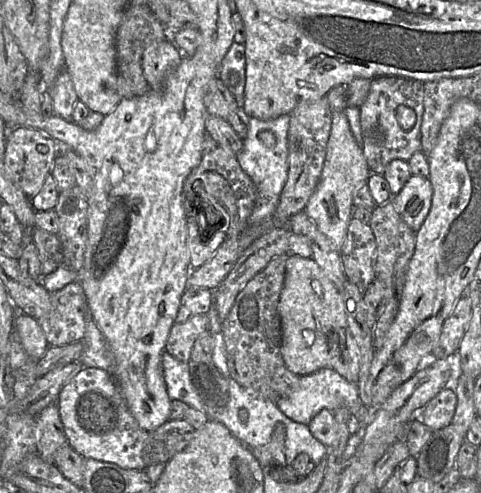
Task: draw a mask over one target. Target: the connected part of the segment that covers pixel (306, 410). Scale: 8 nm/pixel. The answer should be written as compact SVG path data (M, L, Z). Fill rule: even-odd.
M322 368L312 374L300 376L299 388L287 397L279 397L276 401L277 407L291 420L308 426L311 419L322 409L333 411L339 407L345 407L351 415L355 415L360 422L357 434L361 437L370 422L373 409L365 407L358 395L357 384L347 381L334 369Z

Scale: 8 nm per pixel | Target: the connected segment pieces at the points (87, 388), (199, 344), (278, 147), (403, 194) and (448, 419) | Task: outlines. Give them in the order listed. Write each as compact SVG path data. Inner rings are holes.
M82 367L61 389L56 405L67 443L83 458L115 463L125 469L145 470L144 449L148 431L139 426L129 411L111 372Z
M209 331L197 337L188 361L189 373L203 403L211 410L222 410L229 400L229 384L213 363L213 347Z
M290 113L268 120L250 117L247 135L243 138L243 147L236 154L241 168L250 177L256 189L256 200L249 217L249 224L266 223L277 207L280 193L288 175L289 123ZM265 130L271 131L275 136L273 147L265 146L260 139L259 134Z
M412 174L403 188L391 198L396 211L415 234L430 211L432 195L429 178Z
M445 387L427 402L417 416L432 431L439 430L452 423L456 405L455 391Z

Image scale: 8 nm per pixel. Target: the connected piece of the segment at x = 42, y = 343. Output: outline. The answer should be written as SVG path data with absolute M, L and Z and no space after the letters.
M17 312L14 319L14 331L29 356L40 359L45 354L49 344L37 319Z

